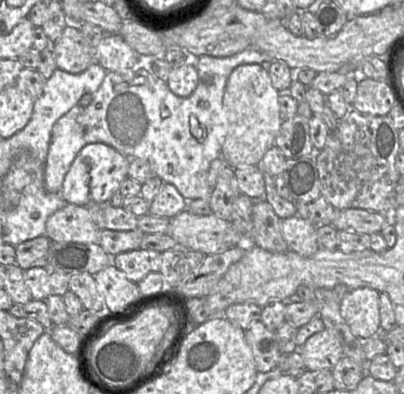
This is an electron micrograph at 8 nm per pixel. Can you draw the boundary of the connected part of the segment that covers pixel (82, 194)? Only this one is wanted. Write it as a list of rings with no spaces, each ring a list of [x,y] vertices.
[[[104,143],[85,145],[74,159],[59,191],[67,204],[88,207],[107,202],[119,191],[121,183],[128,178],[131,159]]]

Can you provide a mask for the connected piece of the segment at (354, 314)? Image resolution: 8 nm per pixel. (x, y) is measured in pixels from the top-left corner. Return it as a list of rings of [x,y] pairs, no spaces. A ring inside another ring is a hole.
[[[358,288],[358,289],[349,289],[340,302],[340,313],[348,326],[352,334],[358,338],[370,338],[375,335],[378,335],[381,332],[380,327],[380,294],[386,294],[378,292],[375,289],[371,288]]]

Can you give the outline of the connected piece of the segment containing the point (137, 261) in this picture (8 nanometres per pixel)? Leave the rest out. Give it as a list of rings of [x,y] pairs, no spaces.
[[[132,250],[113,256],[112,265],[123,271],[133,282],[140,282],[150,272],[158,272],[161,253],[154,250]]]

